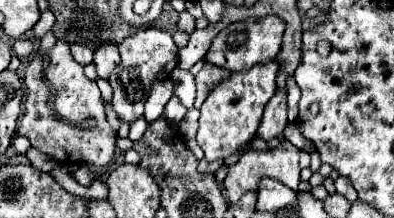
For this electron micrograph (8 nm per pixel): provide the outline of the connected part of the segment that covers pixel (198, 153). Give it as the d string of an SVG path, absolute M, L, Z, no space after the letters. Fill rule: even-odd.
M190 109L190 111L186 113L186 117L180 121L178 131L180 131L180 137L184 139L184 143L188 145L188 149L194 153L194 157L196 157L196 159L202 159L202 157L204 157L204 153L202 153L200 145L196 143L198 117L200 117L200 111L198 111L198 109Z

